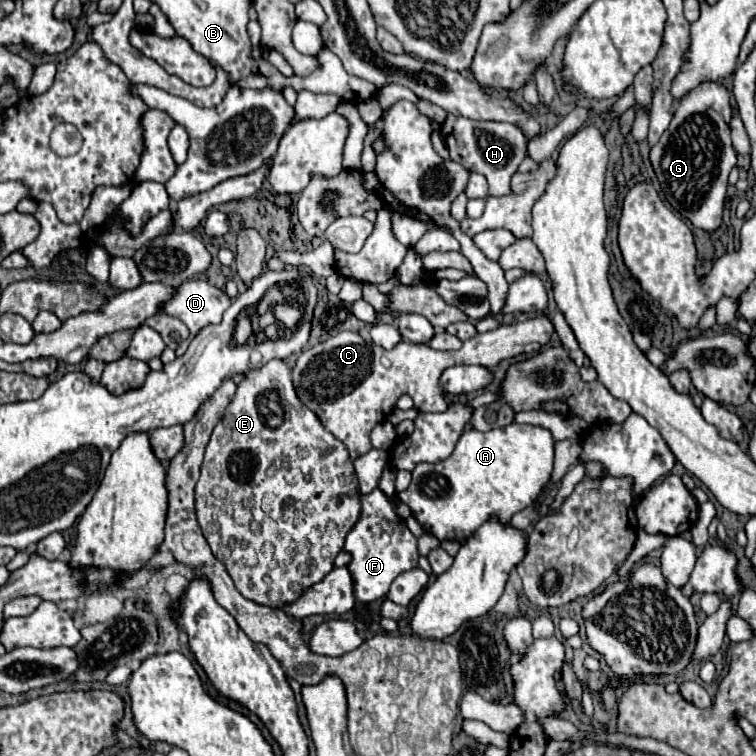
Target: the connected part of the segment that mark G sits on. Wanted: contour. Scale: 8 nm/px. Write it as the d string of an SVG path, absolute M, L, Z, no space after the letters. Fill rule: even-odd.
M702 83L676 103L670 127L650 149L650 163L666 201L704 231L714 231L722 225L728 173L736 165L736 151L730 141L730 119L730 93L722 83Z

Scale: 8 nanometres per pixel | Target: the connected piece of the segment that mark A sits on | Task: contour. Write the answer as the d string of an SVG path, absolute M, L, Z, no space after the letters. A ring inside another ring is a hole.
M510 423L502 429L490 429L486 433L476 429L466 429L452 455L440 463L420 463L412 471L412 483L406 491L398 493L398 499L412 509L416 521L426 533L432 533L440 541L460 541L464 543L482 523L496 517L502 525L508 525L512 515L530 507L542 487L548 483L554 461L554 437L544 427Z

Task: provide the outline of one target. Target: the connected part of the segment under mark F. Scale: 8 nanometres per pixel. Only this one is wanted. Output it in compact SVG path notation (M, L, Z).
M379 489L367 495L360 495L362 511L358 523L350 529L344 541L344 551L352 555L348 563L350 575L354 575L354 597L370 603L386 597L390 583L404 571L418 567L416 537L410 533L406 523L396 513L396 499L388 497Z

